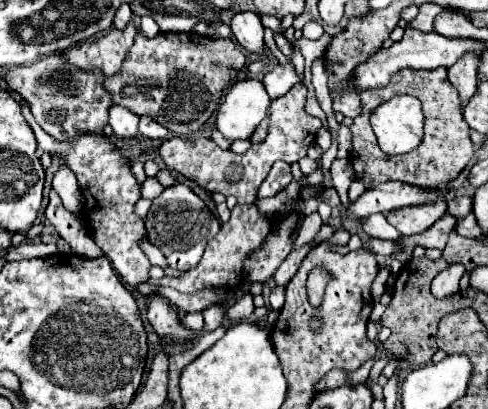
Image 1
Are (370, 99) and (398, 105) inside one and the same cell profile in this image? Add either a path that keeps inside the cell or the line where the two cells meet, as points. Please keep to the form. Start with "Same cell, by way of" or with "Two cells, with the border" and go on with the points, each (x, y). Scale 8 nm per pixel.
Two cells, with the border (423, 137), (424, 114), (422, 104), (414, 96), (394, 96), (378, 106), (373, 111), (370, 119)

